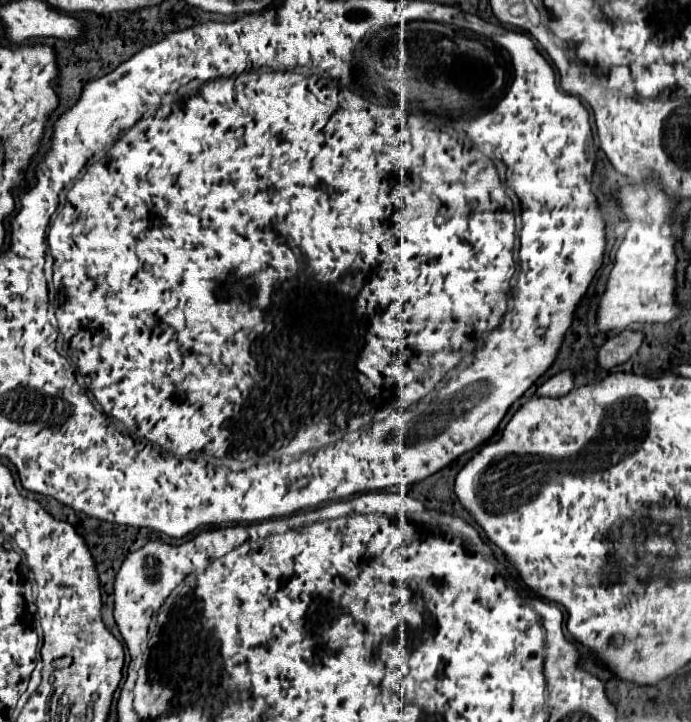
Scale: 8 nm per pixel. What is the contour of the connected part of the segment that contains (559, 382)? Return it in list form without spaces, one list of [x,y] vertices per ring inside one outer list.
[[[560,372],[556,376],[552,376],[550,380],[546,380],[538,390],[536,396],[542,398],[560,398],[564,394],[568,394],[572,390],[572,372]]]

